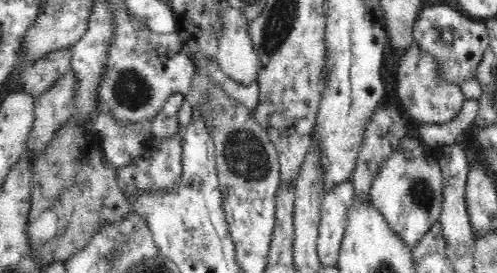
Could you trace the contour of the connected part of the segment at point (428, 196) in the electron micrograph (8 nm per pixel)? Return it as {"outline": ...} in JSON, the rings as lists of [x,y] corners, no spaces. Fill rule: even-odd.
{"outline":[[[411,132],[401,139],[399,149],[390,154],[385,165],[381,165],[373,177],[370,201],[409,250],[415,250],[421,237],[440,219],[444,179],[438,162],[429,163],[427,158],[434,153],[433,148],[423,144]]]}

